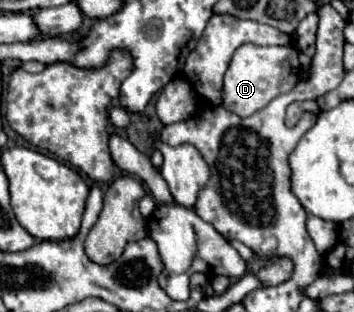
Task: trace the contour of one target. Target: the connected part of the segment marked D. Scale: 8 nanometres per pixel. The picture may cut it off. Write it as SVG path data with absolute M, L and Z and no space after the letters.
M242 44L228 66L222 82L222 106L238 116L250 116L276 96L290 92L300 82L298 50L294 46L254 46Z

